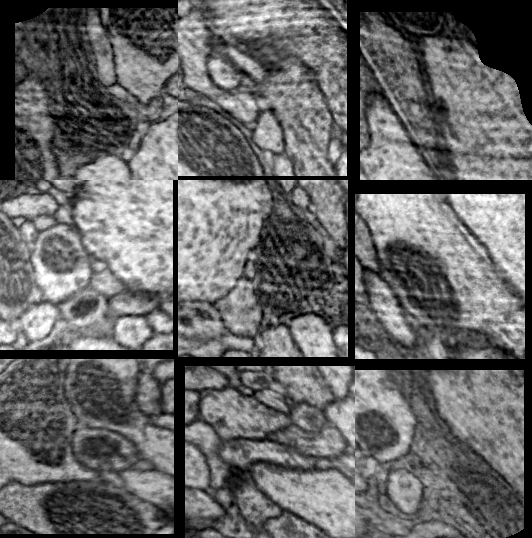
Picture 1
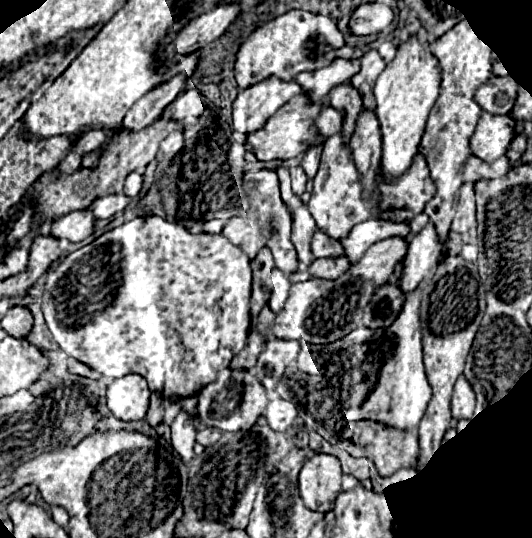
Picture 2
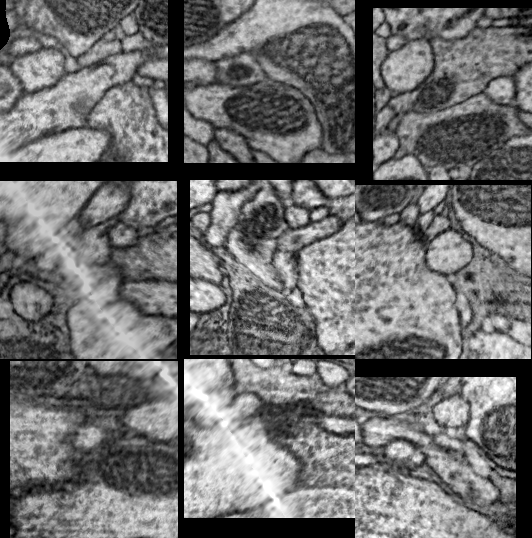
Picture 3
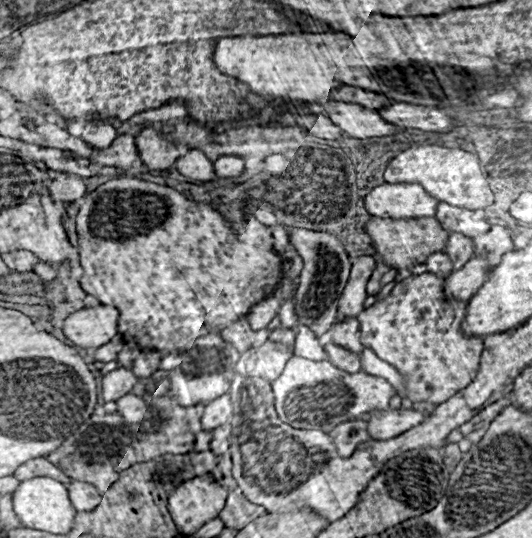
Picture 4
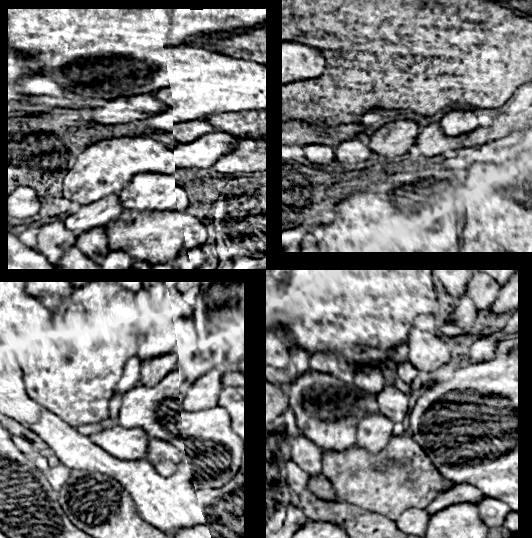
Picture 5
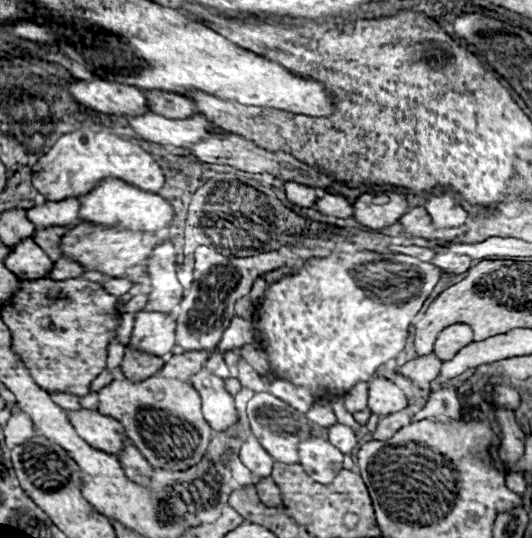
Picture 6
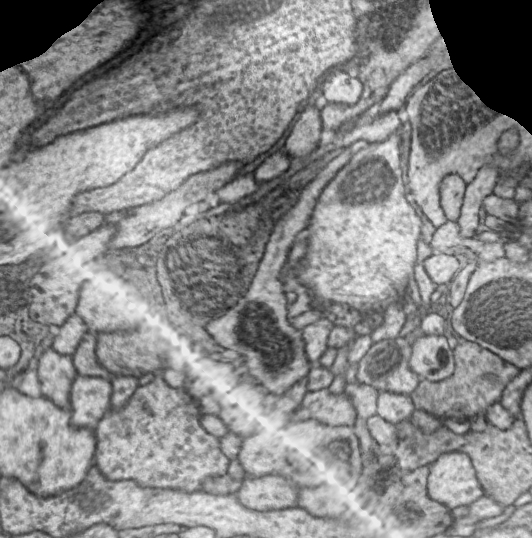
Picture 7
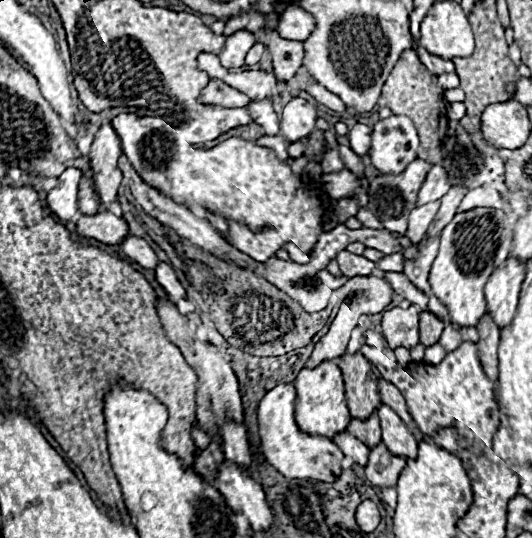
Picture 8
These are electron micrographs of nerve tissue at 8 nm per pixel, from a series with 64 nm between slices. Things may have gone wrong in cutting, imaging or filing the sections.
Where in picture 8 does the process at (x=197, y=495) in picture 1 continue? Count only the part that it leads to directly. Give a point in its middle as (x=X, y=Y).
(x=502, y=291)

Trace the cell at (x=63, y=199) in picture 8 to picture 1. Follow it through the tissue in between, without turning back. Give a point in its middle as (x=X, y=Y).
(x=225, y=79)

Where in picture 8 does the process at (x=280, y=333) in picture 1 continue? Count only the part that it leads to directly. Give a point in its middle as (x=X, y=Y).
(x=360, y=380)

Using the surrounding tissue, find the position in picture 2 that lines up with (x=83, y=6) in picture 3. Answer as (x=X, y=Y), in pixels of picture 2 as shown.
(x=512, y=217)

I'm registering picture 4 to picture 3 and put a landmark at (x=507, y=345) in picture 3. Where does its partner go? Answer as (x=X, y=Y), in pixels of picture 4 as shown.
(x=31, y=243)

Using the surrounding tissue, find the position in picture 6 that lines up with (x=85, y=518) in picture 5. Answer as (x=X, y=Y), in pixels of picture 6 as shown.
(x=34, y=478)

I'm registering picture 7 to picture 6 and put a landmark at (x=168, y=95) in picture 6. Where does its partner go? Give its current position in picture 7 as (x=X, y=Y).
(x=81, y=214)

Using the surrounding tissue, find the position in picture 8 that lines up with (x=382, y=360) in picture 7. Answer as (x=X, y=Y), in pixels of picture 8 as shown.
(x=390, y=202)

